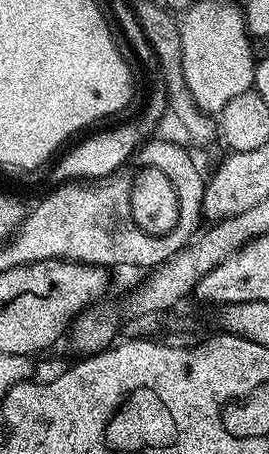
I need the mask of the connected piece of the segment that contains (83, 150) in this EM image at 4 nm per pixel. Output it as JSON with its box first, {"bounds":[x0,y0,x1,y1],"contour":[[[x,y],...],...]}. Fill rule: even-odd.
{"bounds":[52,76,169,184],"contour":[[[162,76],[156,78],[154,90],[144,110],[144,119],[140,122],[128,122],[102,132],[98,132],[68,151],[60,162],[52,170],[53,183],[63,184],[68,181],[102,180],[111,177],[127,159],[135,155],[136,151],[143,146],[145,140],[153,137],[156,126],[169,111],[168,90],[165,88],[165,80]]]}

